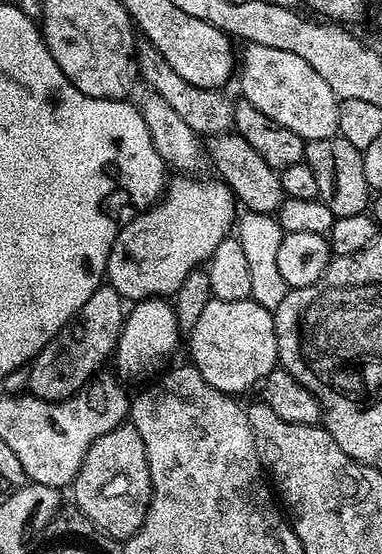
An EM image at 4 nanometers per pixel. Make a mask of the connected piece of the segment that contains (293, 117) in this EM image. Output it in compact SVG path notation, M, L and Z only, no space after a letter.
M248 42L239 55L237 77L241 79L242 98L259 108L263 115L290 127L306 141L331 138L338 134L340 100L327 81L309 63L294 52Z

